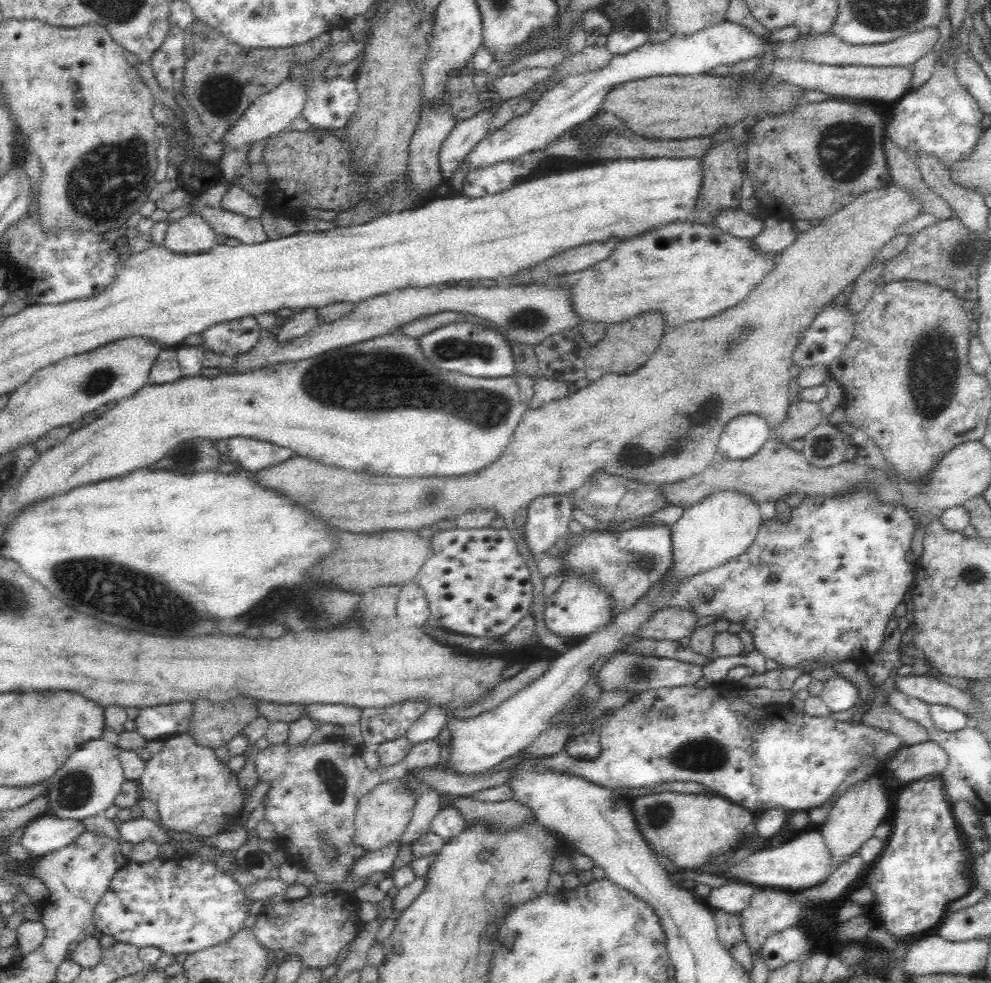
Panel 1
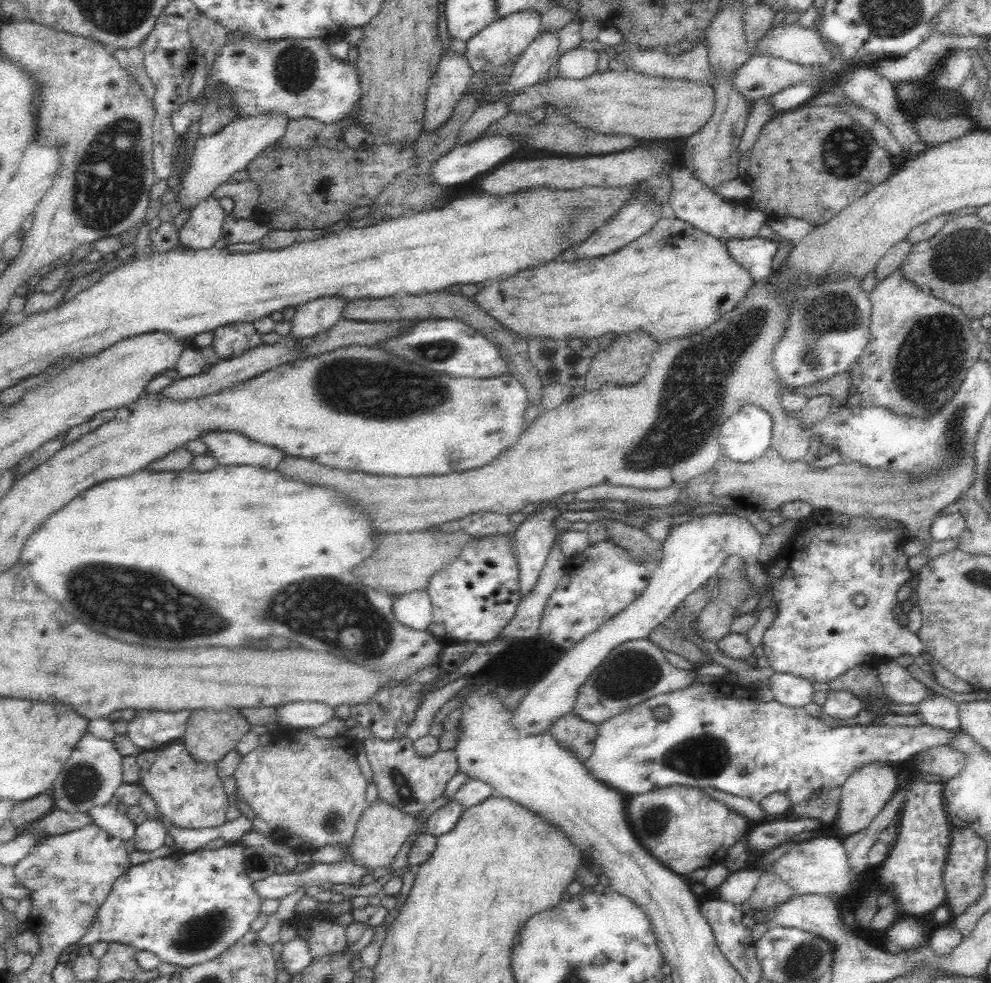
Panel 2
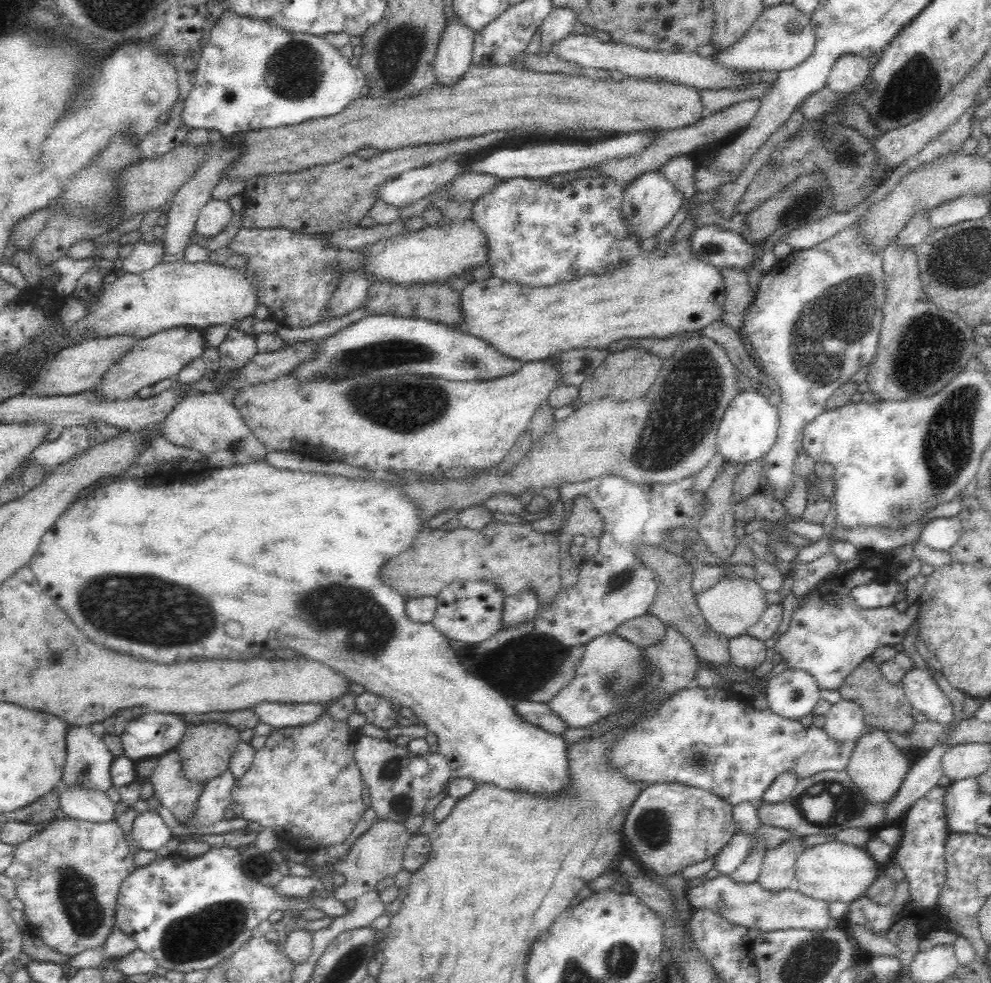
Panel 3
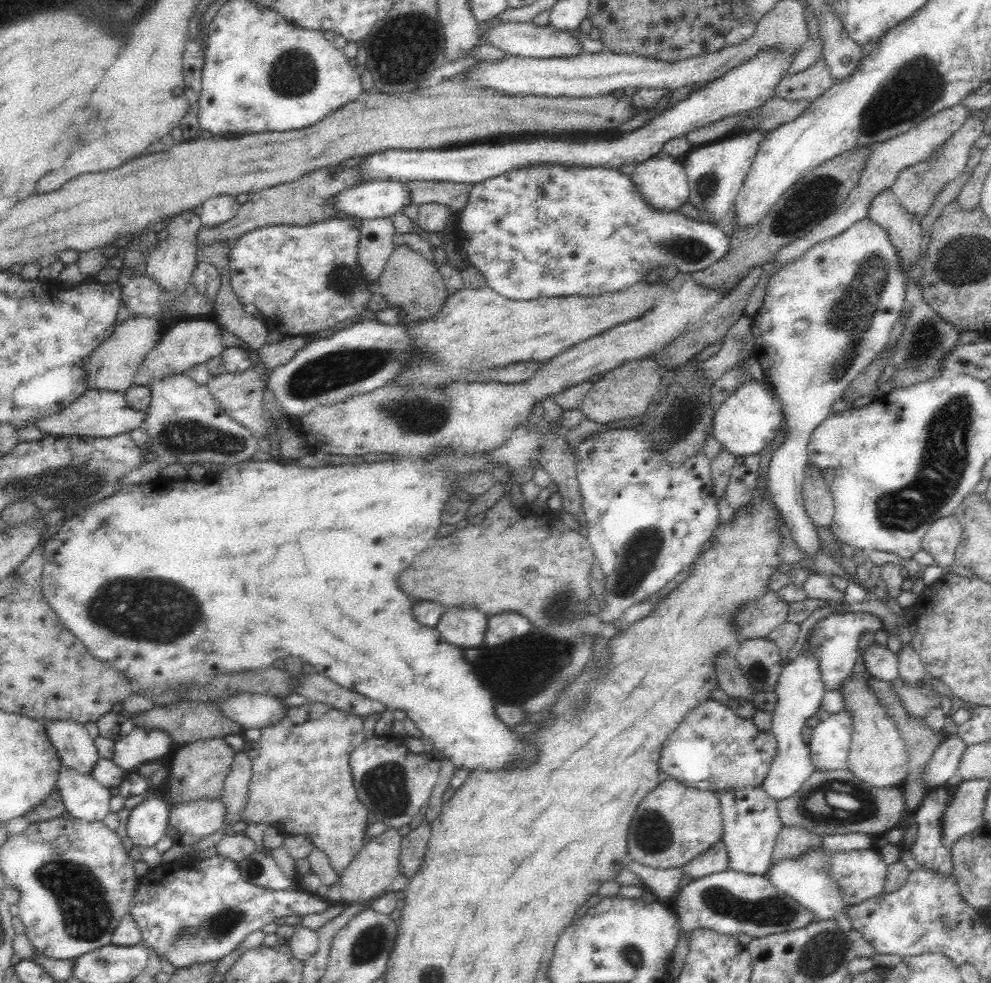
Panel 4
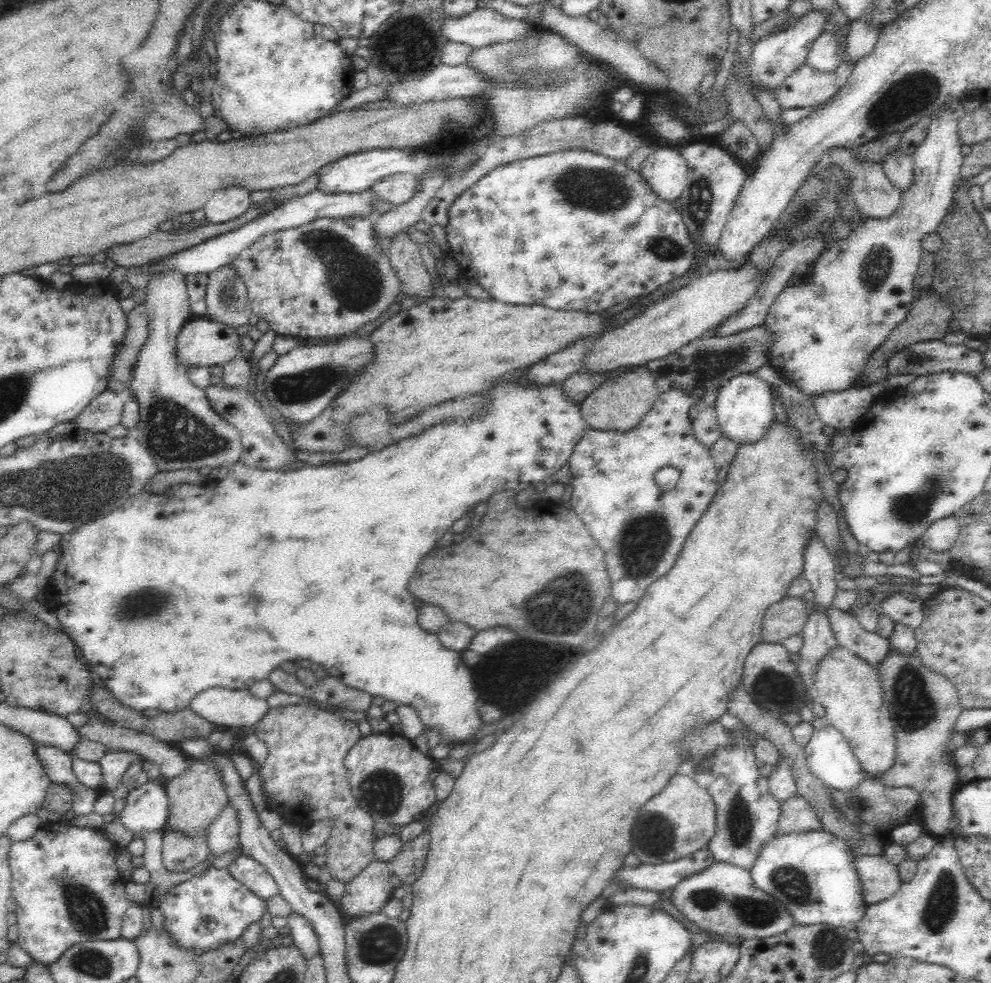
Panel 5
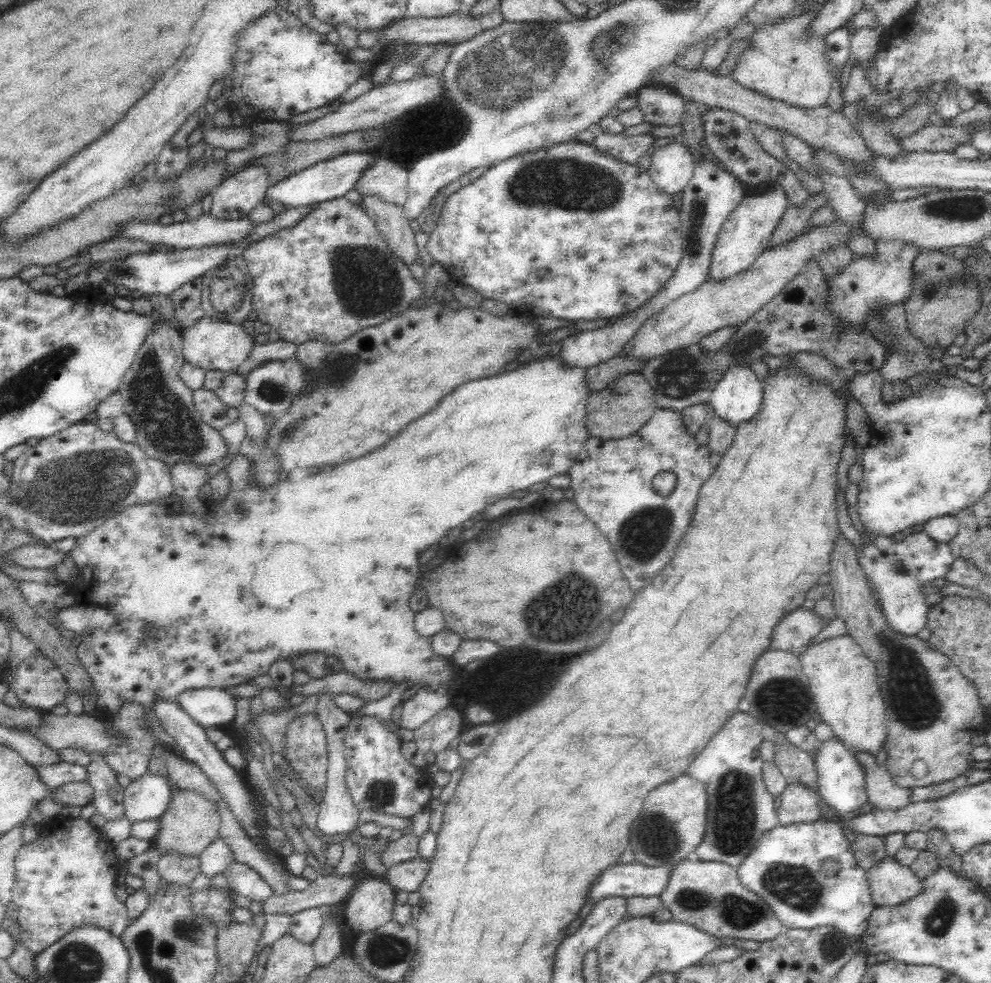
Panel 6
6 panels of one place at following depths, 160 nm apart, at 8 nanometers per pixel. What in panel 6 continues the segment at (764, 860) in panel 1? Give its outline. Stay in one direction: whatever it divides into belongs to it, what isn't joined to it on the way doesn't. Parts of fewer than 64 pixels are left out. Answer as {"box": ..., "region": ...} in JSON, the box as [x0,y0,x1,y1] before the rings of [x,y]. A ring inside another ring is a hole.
{"box":[867,856,923,907],"region":[[[887,856],[867,872],[871,897],[876,907],[898,906],[923,891],[922,881],[911,867]]]}

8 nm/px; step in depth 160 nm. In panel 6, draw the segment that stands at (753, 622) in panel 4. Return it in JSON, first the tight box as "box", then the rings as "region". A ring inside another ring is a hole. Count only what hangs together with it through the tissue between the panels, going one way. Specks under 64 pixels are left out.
{"box":[770,606,830,655],"region":[[[809,606],[790,611],[774,628],[770,648],[799,655],[830,622],[824,621]]]}

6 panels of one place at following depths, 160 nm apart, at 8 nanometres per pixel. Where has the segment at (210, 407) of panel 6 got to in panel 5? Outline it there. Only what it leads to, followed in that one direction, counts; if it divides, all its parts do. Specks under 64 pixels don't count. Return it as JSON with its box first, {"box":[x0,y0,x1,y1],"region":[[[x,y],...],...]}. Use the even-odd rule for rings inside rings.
{"box":[204,382,296,470],"region":[[[222,382],[217,385],[208,385],[204,392],[212,411],[220,415],[224,422],[238,429],[242,452],[239,460],[246,466],[262,470],[280,470],[282,466],[294,466],[296,462],[295,451],[292,451],[282,439],[276,435],[269,417],[266,416],[259,402],[256,401],[252,387],[224,387]]]}

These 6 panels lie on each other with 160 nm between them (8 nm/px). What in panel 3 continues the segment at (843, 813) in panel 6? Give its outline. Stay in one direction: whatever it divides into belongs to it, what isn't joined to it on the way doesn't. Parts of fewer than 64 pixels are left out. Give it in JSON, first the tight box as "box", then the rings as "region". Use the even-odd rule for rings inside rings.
{"box":[822,699,866,743],"region":[[[842,699],[834,704],[824,717],[822,729],[834,743],[854,743],[866,730],[864,711],[850,700]]]}

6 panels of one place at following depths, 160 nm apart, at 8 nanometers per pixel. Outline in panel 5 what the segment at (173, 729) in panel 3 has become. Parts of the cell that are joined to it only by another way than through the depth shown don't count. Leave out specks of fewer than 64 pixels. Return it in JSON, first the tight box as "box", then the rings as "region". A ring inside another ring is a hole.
{"box":[98,751,141,794],"region":[[[108,751],[99,758],[98,763],[102,769],[100,794],[112,794],[114,788],[121,783],[121,776],[126,772],[128,764],[141,759],[134,751]]]}

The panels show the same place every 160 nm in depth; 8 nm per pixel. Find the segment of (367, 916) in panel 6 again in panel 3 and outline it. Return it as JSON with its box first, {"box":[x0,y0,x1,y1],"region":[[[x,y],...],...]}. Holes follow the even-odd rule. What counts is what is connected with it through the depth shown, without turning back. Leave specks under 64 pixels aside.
{"box":[331,819,413,902],"region":[[[378,819],[355,841],[346,858],[332,862],[333,870],[344,876],[344,883],[331,893],[340,902],[356,900],[374,889],[383,878],[394,877],[402,870],[405,848],[413,835],[406,831],[404,823]]]}

